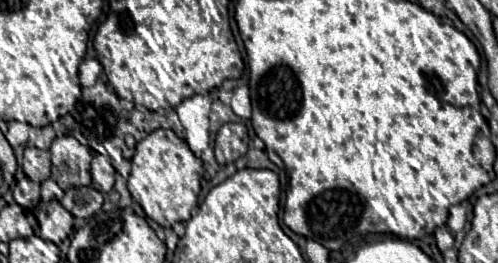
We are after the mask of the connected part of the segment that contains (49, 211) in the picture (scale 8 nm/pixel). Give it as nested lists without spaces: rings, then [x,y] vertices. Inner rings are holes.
[[[58,200],[40,202],[34,208],[33,214],[38,220],[40,232],[42,232],[42,236],[46,236],[46,240],[60,246],[72,234],[74,216]]]

